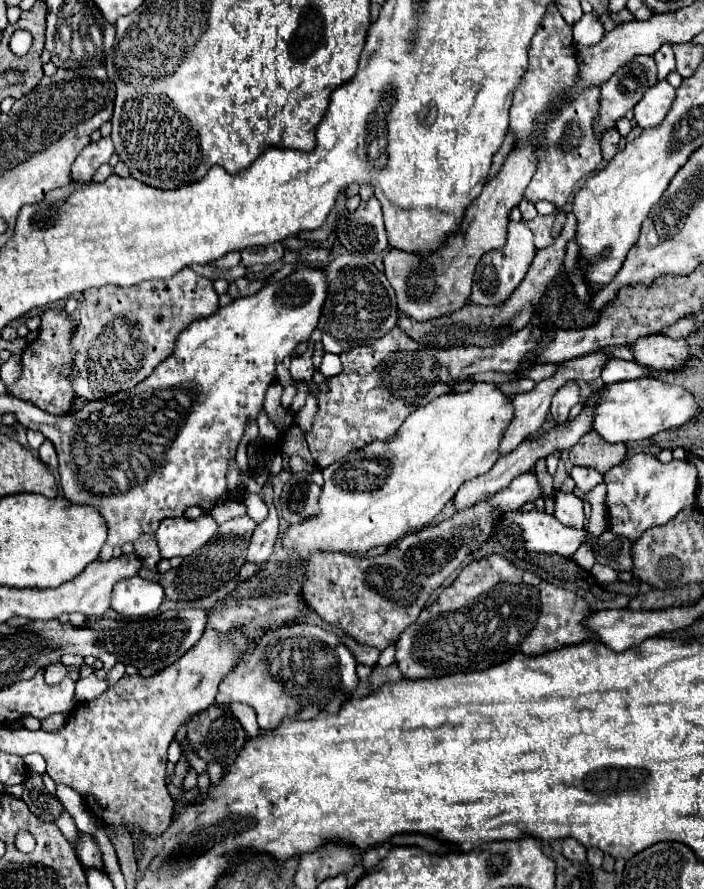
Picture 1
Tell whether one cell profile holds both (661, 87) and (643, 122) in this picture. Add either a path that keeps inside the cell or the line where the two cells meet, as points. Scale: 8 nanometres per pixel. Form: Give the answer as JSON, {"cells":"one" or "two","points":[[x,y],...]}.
{"cells":"one","points":[[648,121]]}

